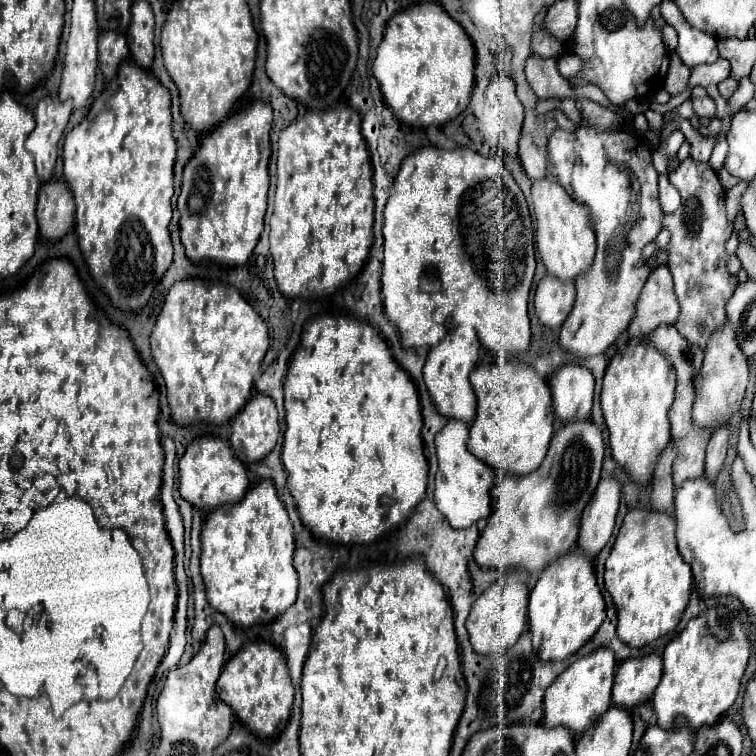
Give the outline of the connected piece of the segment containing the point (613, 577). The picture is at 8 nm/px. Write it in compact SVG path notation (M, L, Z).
M647 508L627 512L605 562L605 588L619 614L617 636L627 646L641 648L671 632L689 602L693 578L689 564L677 550L675 526L675 518L667 512Z

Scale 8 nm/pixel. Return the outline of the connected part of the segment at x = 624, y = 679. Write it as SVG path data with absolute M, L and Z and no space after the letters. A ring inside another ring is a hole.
M651 652L639 660L625 660L619 664L613 682L613 704L633 708L649 700L661 680L663 660Z

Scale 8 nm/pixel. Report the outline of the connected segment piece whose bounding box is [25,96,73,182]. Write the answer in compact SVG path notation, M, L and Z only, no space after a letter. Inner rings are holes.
M47 96L39 100L35 108L35 130L25 140L25 148L35 158L35 168L41 182L53 176L57 160L57 144L69 122L71 110L73 104L69 104L67 100L61 102L57 100L57 96Z

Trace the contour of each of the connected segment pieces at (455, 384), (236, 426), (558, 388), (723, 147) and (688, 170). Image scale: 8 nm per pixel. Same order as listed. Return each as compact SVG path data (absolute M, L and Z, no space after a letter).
M461 328L455 332L455 336L447 338L445 342L439 342L429 350L425 368L423 368L423 378L427 384L427 390L431 394L431 400L435 402L437 410L445 418L457 418L463 422L471 422L475 416L475 394L469 384L469 374L475 368L479 360L479 350L481 342L477 334L469 328Z
M257 392L231 422L231 448L245 462L259 462L273 450L279 436L277 408L269 396Z
M565 364L549 378L553 396L553 410L561 422L585 420L591 414L593 404L593 374L579 364Z
M721 138L721 140L717 140L717 144L715 144L715 148L713 148L713 154L711 154L709 164L711 164L715 170L719 170L719 168L723 166L725 154L727 154L727 140Z
M685 158L679 168L669 174L669 182L681 194L681 206L673 214L663 216L663 224L671 232L667 266L671 270L675 296L681 308L677 330L691 344L705 348L711 332L723 324L725 304L735 290L725 256L725 242L729 240L733 226L725 212L725 190L709 164Z

